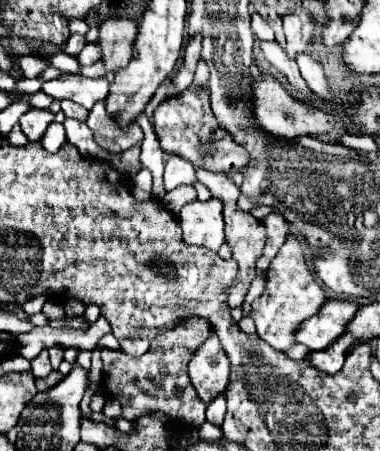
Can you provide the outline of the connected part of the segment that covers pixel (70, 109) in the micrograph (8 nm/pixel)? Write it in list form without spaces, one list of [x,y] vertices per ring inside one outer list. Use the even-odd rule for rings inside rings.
[[[63,100],[63,102],[61,102],[61,110],[65,112],[67,118],[79,120],[79,122],[87,122],[87,114],[89,114],[89,112],[87,112],[83,106],[79,106],[79,104],[71,102],[71,100]]]

